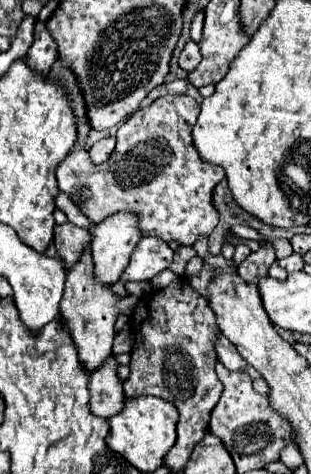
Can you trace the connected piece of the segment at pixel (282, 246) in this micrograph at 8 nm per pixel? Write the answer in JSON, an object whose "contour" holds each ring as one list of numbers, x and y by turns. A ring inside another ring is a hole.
{"contour":[[285,238,271,240,271,244,273,244,273,246,275,246,275,250,277,250,277,260,281,260,281,258,285,258,285,256,293,254,293,250,291,250,291,242,289,242,289,240,285,240]]}

